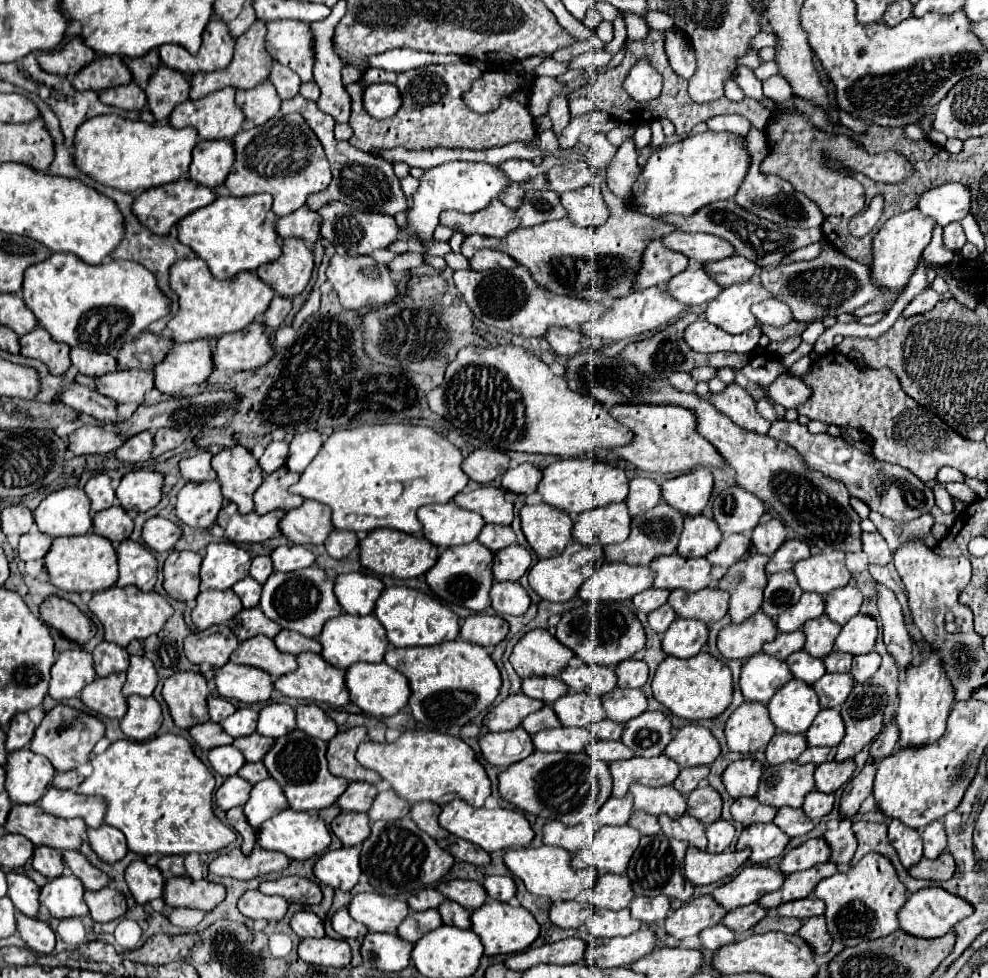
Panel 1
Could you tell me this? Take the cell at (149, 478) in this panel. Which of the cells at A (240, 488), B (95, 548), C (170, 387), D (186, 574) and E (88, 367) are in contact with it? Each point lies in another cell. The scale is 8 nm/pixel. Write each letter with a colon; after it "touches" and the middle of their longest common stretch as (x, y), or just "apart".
A: apart
B: apart
C: apart
D: apart
E: apart

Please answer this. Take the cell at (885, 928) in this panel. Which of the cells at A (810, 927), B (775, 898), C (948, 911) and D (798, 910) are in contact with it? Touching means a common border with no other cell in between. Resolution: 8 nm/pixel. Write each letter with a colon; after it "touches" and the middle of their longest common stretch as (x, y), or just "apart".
A: touches (826, 927)
B: touches (822, 879)
C: touches (899, 911)
D: touches (822, 902)

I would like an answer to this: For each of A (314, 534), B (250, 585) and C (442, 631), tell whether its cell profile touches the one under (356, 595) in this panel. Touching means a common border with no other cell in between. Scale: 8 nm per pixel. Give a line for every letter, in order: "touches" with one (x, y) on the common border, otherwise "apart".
A: apart
B: apart
C: touches (377, 600)

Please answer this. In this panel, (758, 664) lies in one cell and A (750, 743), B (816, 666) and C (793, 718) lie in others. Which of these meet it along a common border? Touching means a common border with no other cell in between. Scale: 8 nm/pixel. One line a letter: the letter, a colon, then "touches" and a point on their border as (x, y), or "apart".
A: touches (756, 701)
B: touches (788, 668)
C: touches (778, 689)

